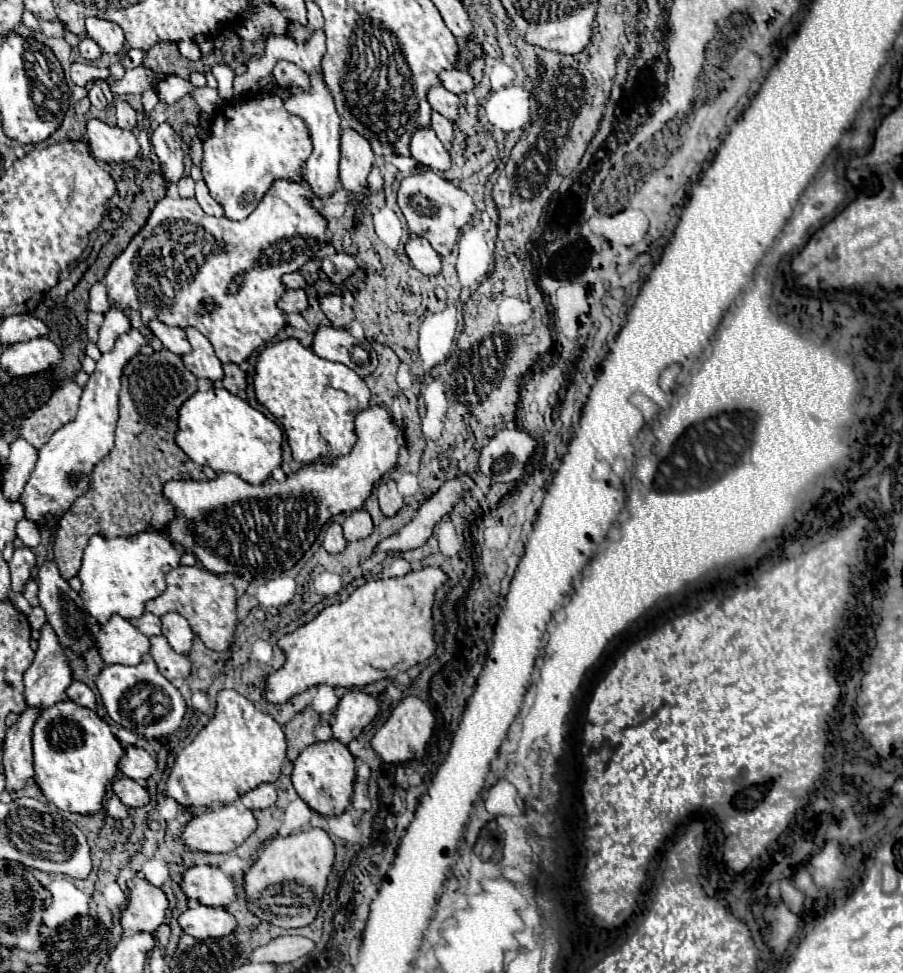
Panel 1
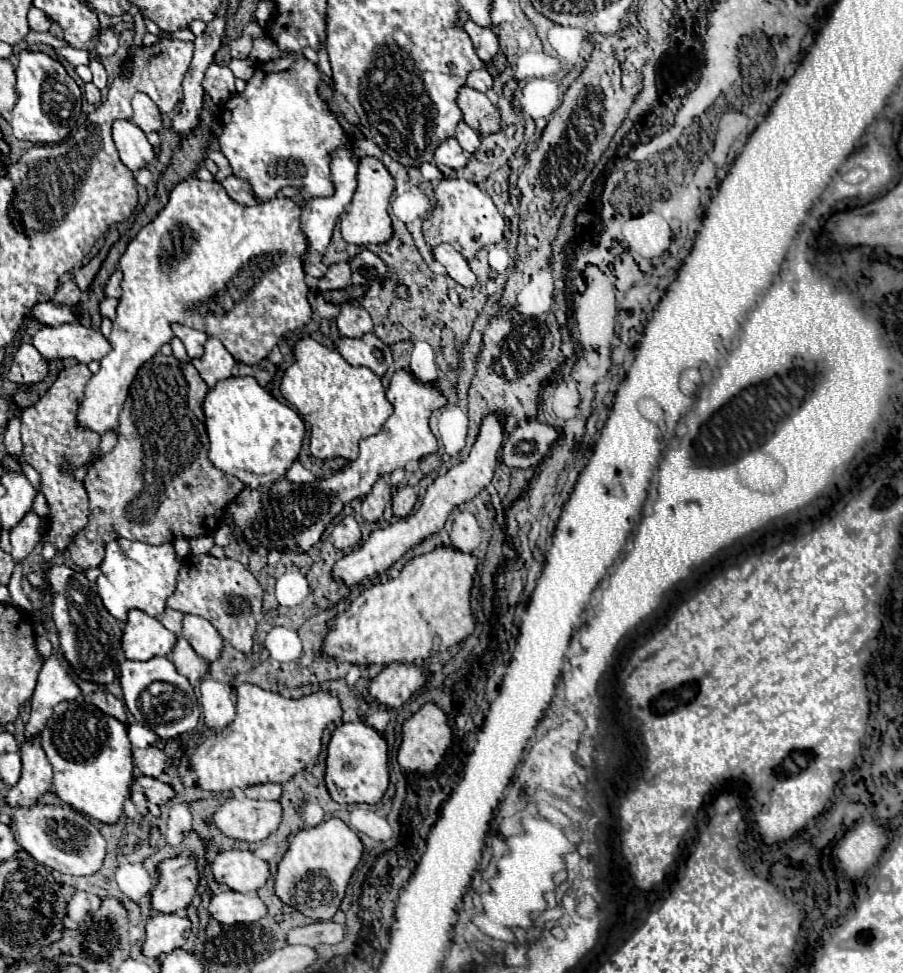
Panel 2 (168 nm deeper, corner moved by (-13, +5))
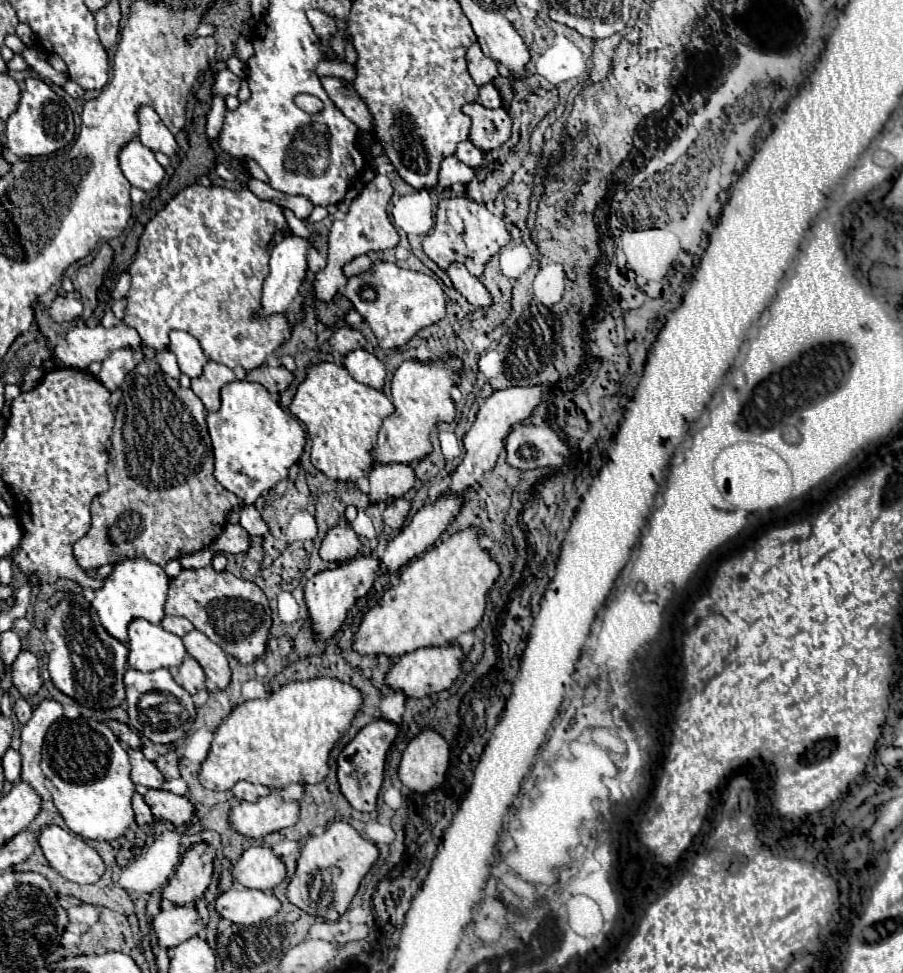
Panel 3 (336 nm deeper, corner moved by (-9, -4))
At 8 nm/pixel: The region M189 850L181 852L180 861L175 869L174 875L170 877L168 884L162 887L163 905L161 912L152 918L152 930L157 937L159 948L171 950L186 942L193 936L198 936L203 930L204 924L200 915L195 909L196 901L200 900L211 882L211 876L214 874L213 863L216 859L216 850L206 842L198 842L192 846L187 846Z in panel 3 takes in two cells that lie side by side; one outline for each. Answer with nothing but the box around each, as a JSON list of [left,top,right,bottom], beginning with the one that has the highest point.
[[162,842,216,906],[152,902,204,950]]

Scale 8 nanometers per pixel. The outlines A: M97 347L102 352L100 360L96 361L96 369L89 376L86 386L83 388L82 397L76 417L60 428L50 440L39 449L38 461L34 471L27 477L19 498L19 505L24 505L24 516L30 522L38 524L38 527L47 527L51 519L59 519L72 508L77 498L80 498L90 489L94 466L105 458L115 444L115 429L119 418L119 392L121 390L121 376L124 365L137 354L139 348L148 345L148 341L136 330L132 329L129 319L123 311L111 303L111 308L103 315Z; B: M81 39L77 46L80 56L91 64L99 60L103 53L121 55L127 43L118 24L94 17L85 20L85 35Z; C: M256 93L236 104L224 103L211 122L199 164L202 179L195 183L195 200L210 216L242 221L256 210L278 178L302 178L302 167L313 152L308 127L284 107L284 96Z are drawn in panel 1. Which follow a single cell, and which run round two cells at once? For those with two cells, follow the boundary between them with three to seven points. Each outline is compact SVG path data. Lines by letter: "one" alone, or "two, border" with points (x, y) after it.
A: two, border (131, 328), (115, 342), (108, 352), (102, 354)
B: two, border (85, 35), (95, 43), (103, 52)
C: two, border (202, 178), (210, 196), (221, 207), (223, 214)

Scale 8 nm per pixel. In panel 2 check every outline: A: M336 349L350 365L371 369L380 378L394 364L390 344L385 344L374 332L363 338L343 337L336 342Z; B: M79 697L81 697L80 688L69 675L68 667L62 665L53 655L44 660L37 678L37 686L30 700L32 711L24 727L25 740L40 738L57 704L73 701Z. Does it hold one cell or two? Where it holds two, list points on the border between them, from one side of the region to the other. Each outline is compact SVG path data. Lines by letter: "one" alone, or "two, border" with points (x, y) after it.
A: one
B: one

